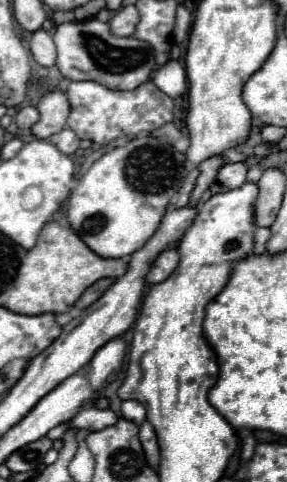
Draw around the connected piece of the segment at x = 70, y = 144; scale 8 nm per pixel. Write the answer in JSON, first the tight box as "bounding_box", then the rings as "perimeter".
{"bounding_box":[55,129,79,155],"perimeter":[[[63,129],[61,133],[55,135],[55,145],[61,153],[73,155],[79,149],[79,137],[71,129]]]}

